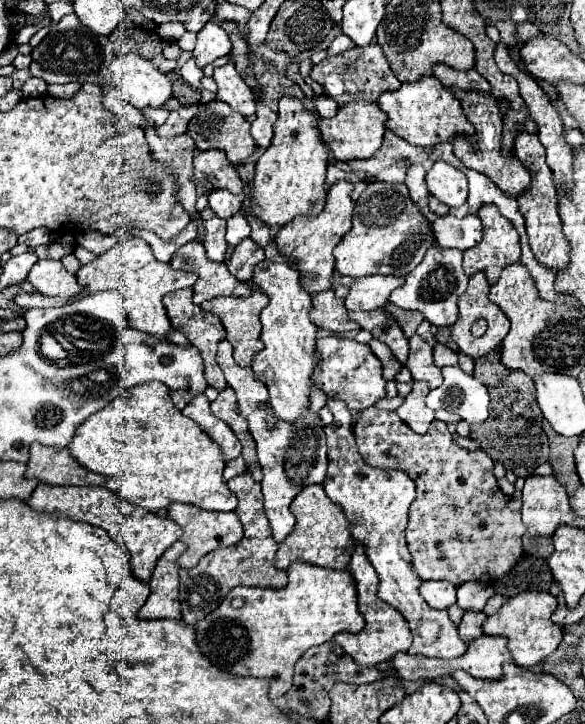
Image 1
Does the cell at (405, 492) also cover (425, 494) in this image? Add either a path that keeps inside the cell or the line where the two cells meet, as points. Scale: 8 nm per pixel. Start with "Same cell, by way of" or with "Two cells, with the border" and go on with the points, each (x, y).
Two cells, with the border (363, 458), (366, 463), (374, 467), (387, 468), (387, 470), (401, 469), (414, 481), (416, 499), (410, 505), (408, 524), (405, 530), (408, 548)

